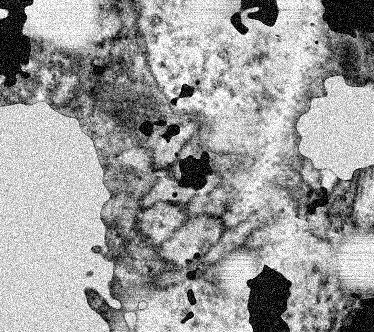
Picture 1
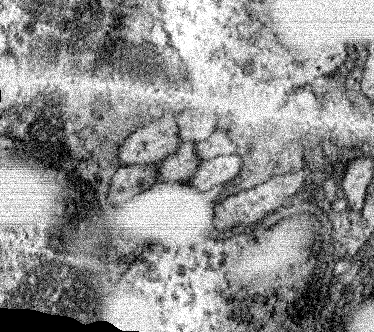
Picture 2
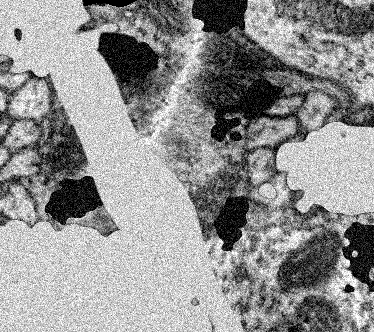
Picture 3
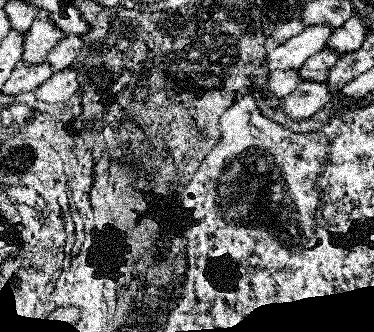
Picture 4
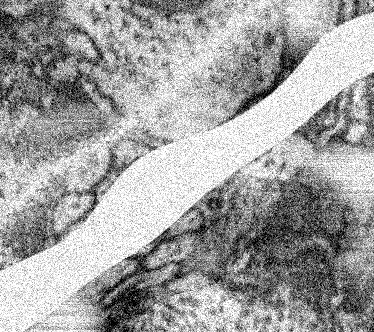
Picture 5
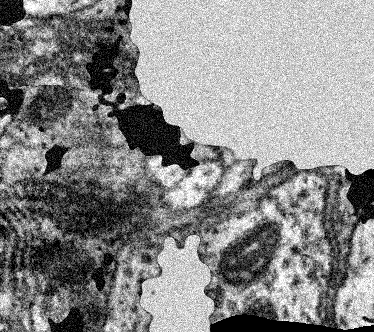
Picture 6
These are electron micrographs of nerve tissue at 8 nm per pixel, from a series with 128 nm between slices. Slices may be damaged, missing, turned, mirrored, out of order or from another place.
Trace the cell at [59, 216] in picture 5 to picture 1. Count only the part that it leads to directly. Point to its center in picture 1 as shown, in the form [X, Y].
[157, 224]

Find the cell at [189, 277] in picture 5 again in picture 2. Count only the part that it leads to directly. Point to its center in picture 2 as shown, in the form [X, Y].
[248, 207]

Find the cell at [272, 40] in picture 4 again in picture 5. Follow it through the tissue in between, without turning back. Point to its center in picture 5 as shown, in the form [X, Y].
[130, 151]

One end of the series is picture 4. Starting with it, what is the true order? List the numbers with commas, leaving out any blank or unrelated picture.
4, 3, 6, 1, 2, 5

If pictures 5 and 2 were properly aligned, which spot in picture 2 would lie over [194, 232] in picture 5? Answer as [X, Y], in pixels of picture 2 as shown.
[206, 168]

